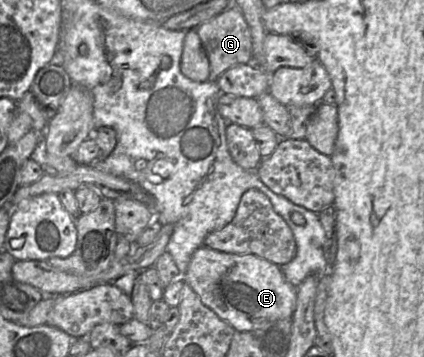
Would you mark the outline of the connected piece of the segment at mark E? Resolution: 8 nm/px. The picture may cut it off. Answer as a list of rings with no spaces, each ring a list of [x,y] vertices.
[[[202,245],[190,259],[184,281],[235,331],[254,332],[261,326],[279,319],[292,318],[297,304],[297,288],[286,280],[282,269],[253,254],[233,254]]]

